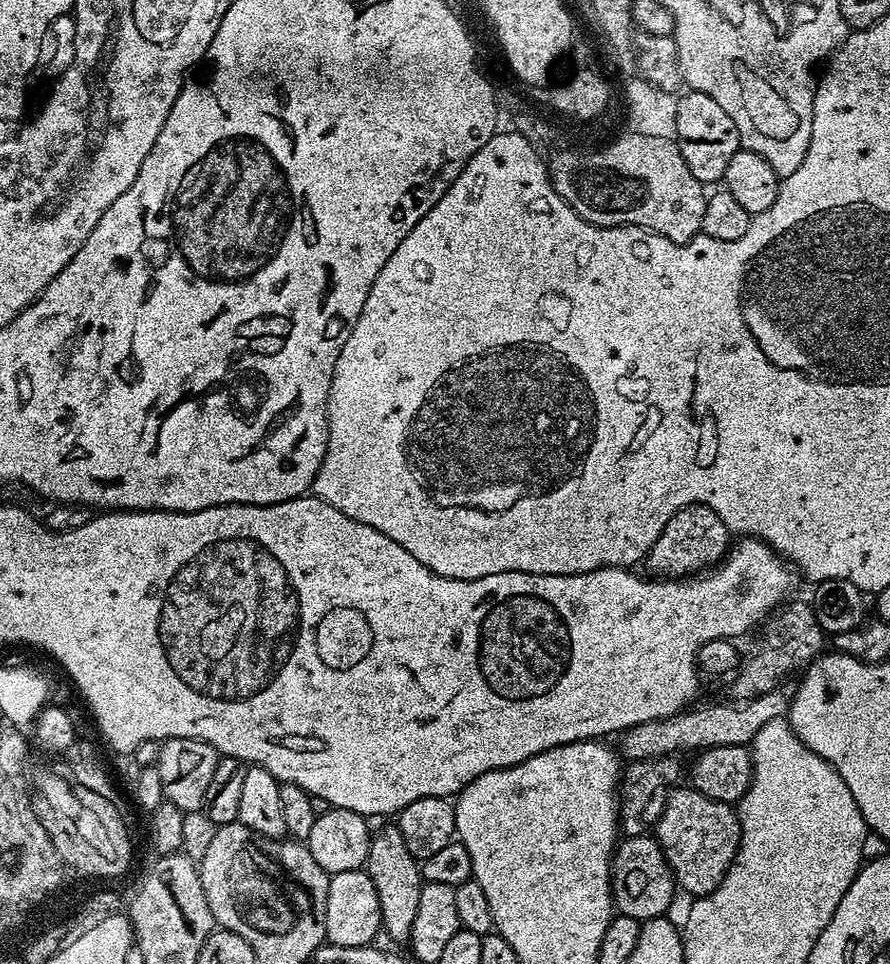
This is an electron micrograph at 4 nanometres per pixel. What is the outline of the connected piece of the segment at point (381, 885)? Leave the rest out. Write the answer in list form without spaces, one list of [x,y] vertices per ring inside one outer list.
[[[395,823],[372,832],[372,841],[368,851],[366,871],[374,890],[378,890],[378,906],[383,935],[392,940],[411,941],[414,917],[418,915],[418,898],[422,887],[420,864],[406,850],[402,839],[402,830]]]

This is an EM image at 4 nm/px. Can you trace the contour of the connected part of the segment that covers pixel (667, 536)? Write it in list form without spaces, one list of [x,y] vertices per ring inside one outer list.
[[[691,504],[689,508],[680,508],[670,522],[666,522],[666,530],[654,542],[654,546],[646,557],[647,571],[656,578],[683,578],[695,576],[714,564],[720,563],[728,555],[730,533],[728,527],[705,504]]]

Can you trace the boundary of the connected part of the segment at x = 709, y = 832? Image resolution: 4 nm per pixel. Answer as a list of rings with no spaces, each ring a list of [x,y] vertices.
[[[677,786],[668,793],[668,801],[662,810],[662,818],[656,824],[654,835],[668,859],[677,885],[683,891],[685,888],[690,894],[689,897],[699,898],[713,892],[722,882],[722,878],[726,878],[736,857],[736,851],[740,848],[740,818],[733,805],[706,798],[706,794],[702,794],[697,788]]]

